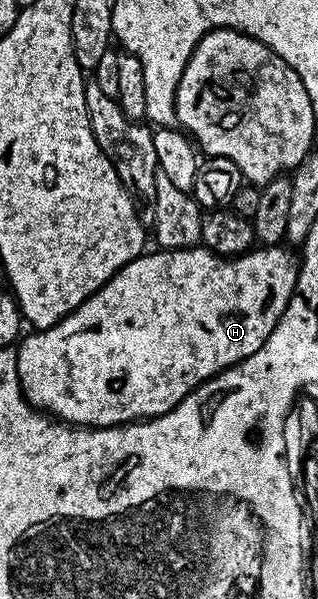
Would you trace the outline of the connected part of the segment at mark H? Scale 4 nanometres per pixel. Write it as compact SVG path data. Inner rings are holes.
M195 246L147 251L137 256L132 263L126 264L119 270L99 292L93 292L76 311L68 313L59 324L54 324L51 328L31 331L29 333L31 336L21 337L16 351L18 377L24 398L33 408L71 426L84 428L116 428L120 424L133 424L140 420L150 420L153 416L168 414L168 410L177 406L188 393L195 392L205 380L219 376L226 368L239 364L244 358L256 354L260 346L264 346L268 334L272 334L276 322L280 322L288 302L294 297L294 287L298 281L299 261L295 253L293 256L285 250L290 251L282 246L258 246L242 256L227 258L217 256L215 252L210 252L201 246Z

